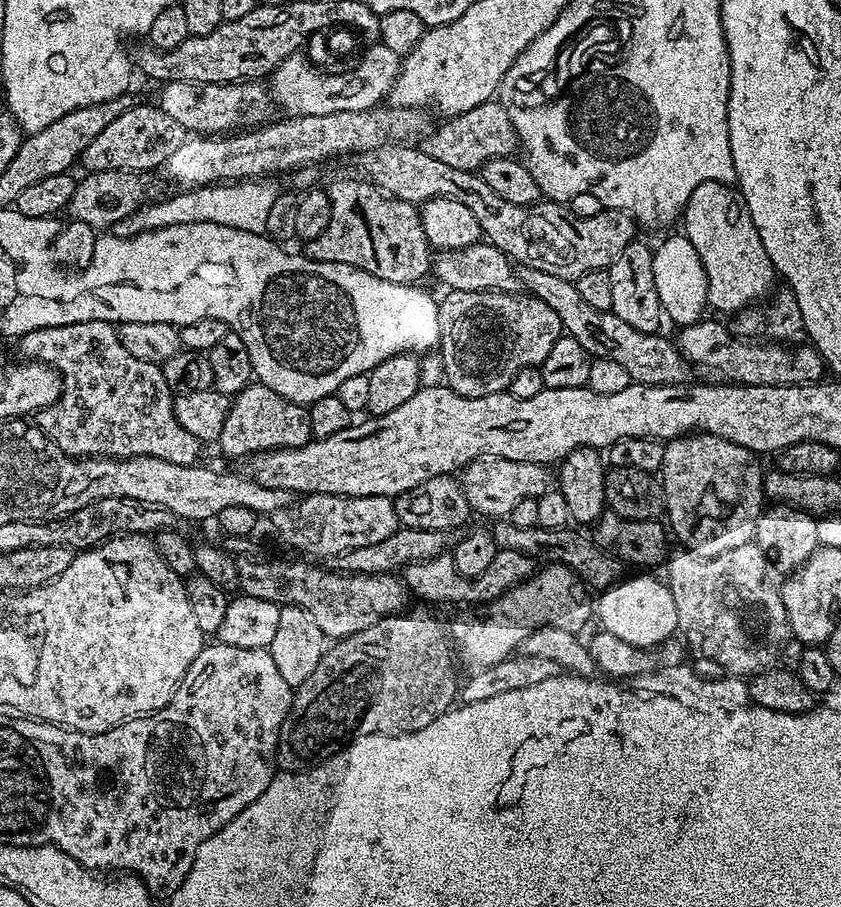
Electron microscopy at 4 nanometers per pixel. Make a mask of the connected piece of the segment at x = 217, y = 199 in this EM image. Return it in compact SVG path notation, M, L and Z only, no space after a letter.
M264 178L242 179L239 182L219 182L208 187L193 188L181 191L172 204L164 208L150 221L151 227L165 228L167 224L189 224L190 222L214 222L218 226L230 226L247 232L266 233L266 217L270 214L270 206L274 206L274 198L278 188Z

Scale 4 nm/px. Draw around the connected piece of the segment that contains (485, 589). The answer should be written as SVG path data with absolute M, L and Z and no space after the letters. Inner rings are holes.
M497 551L496 560L480 576L471 579L461 574L458 566L454 566L451 555L435 556L429 560L420 560L409 564L403 569L402 579L413 597L421 596L429 605L440 604L472 604L468 606L483 606L498 599L503 592L513 588L515 584L523 584L526 579L524 572L526 557L521 552Z

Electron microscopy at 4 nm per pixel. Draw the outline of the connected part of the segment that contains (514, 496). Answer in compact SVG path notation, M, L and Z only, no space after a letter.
M480 456L464 465L458 479L473 513L481 512L484 516L492 516L491 518L508 518L518 502L537 500L542 493L549 491L548 472L545 465L534 462L514 462L510 458Z

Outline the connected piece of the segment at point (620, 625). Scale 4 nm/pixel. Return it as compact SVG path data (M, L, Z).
M628 576L611 584L599 593L594 604L594 616L603 631L630 642L639 648L660 647L665 640L673 639L678 632L678 606L674 606L674 594L663 579L654 576Z

